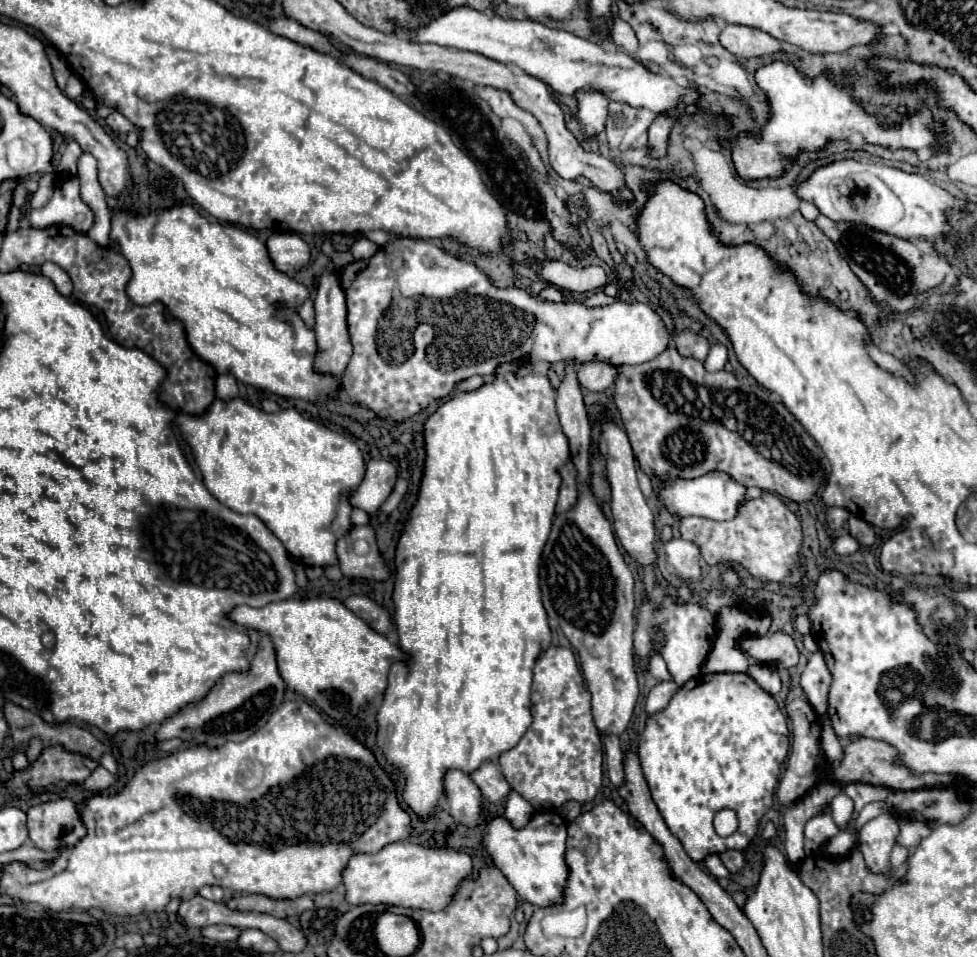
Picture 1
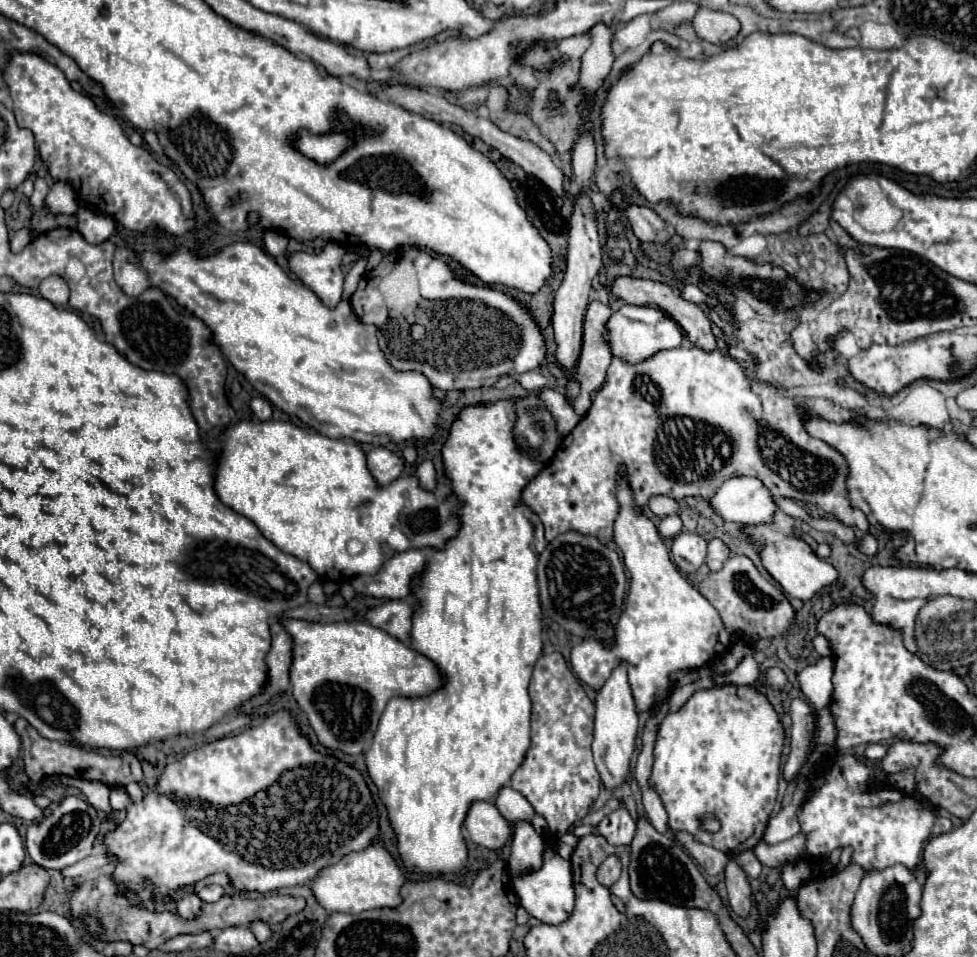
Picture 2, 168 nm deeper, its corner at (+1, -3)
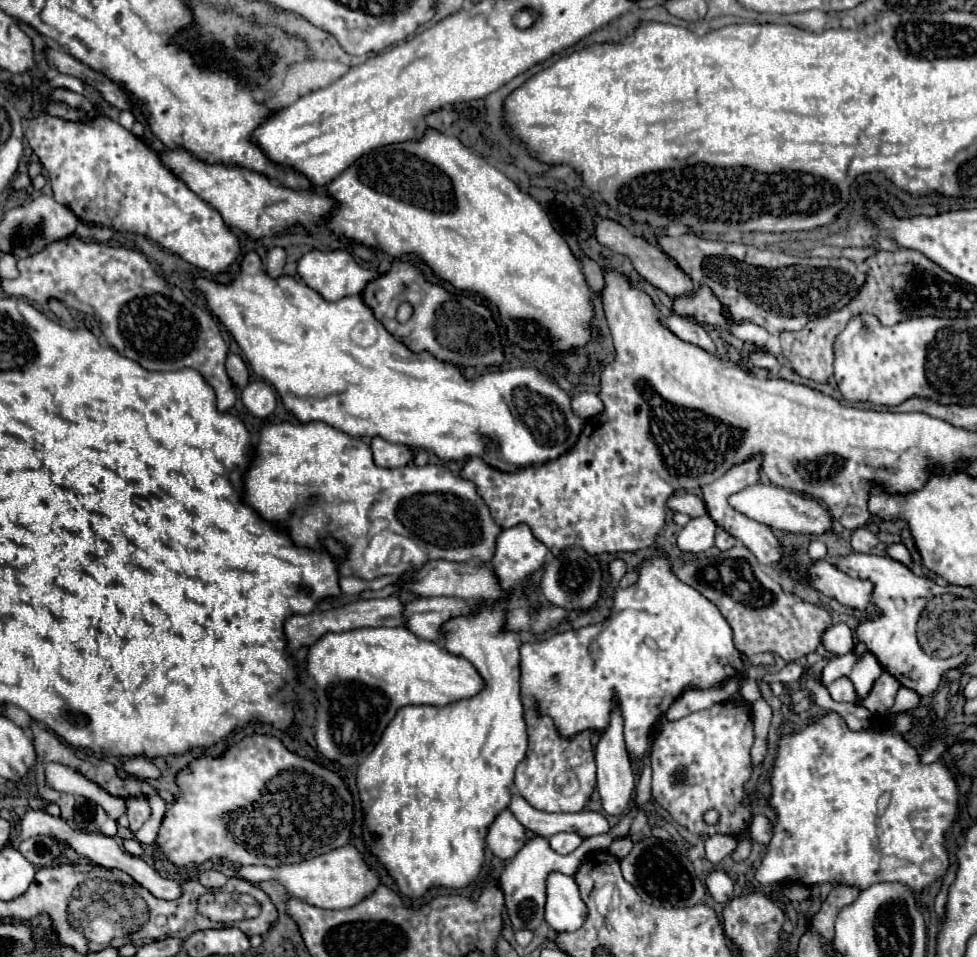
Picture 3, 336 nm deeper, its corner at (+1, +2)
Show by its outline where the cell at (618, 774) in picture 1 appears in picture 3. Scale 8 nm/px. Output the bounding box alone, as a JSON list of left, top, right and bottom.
[609,837,633,859]

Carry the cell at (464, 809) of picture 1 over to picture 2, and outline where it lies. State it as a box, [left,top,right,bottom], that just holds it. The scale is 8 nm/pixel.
[463,800,511,850]

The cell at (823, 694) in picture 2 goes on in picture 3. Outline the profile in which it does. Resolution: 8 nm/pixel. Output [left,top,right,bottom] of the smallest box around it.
[821,653,883,701]

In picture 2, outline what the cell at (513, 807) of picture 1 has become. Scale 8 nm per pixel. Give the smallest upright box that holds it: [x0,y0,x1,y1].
[509,822,543,874]

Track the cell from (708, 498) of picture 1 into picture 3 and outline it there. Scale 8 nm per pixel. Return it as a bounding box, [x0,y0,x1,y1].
[729,483,831,535]

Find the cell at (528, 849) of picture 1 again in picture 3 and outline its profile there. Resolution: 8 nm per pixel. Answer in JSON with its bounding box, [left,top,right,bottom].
[545,873,587,933]

